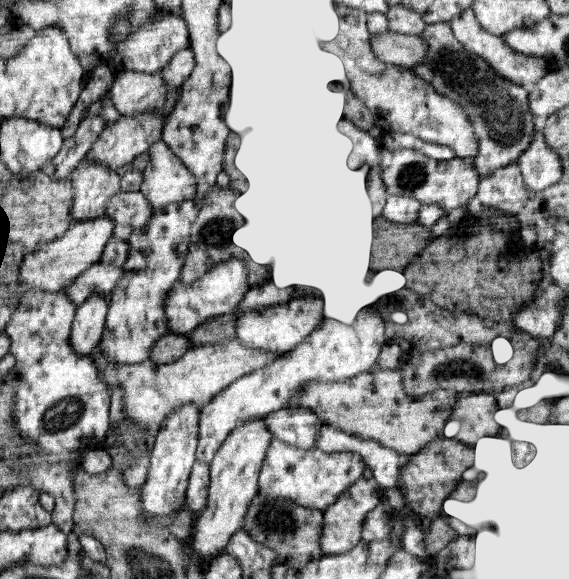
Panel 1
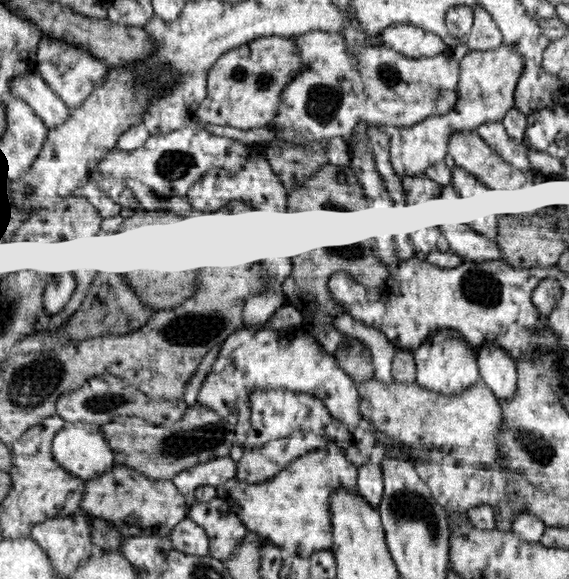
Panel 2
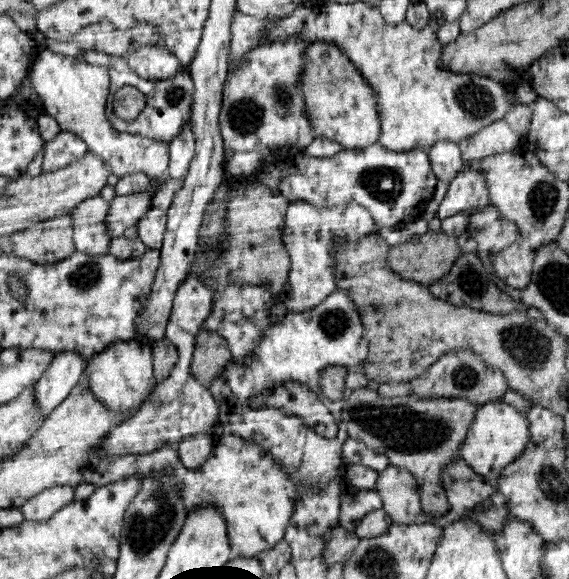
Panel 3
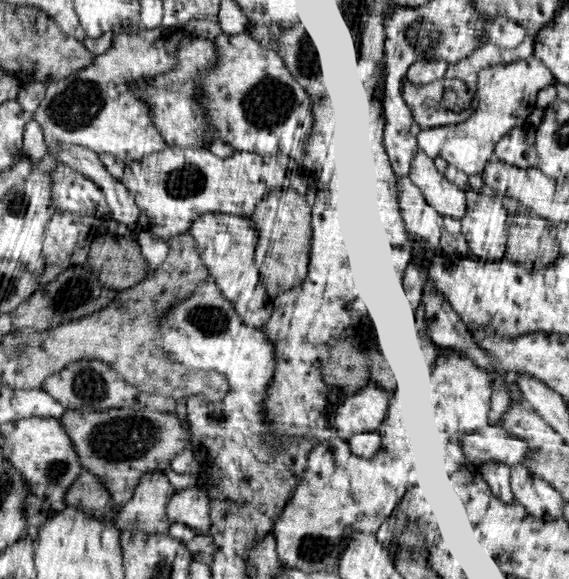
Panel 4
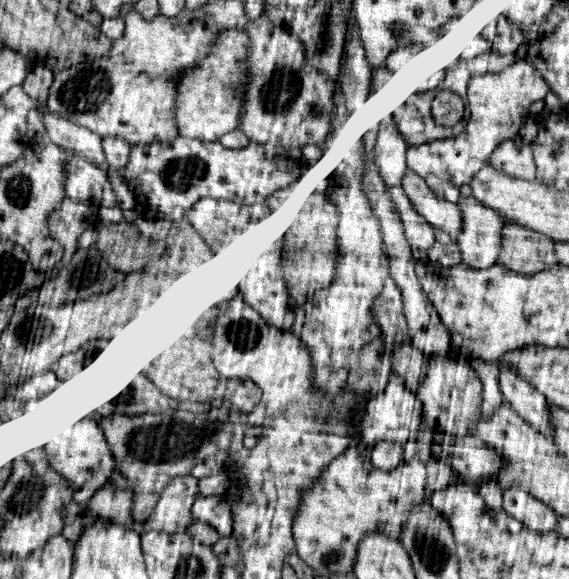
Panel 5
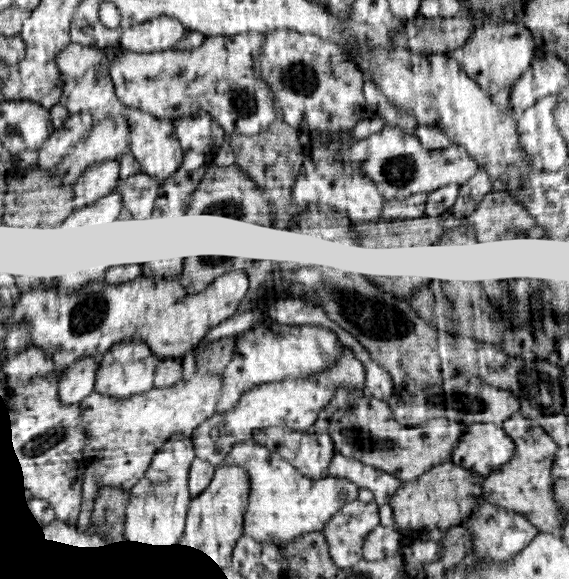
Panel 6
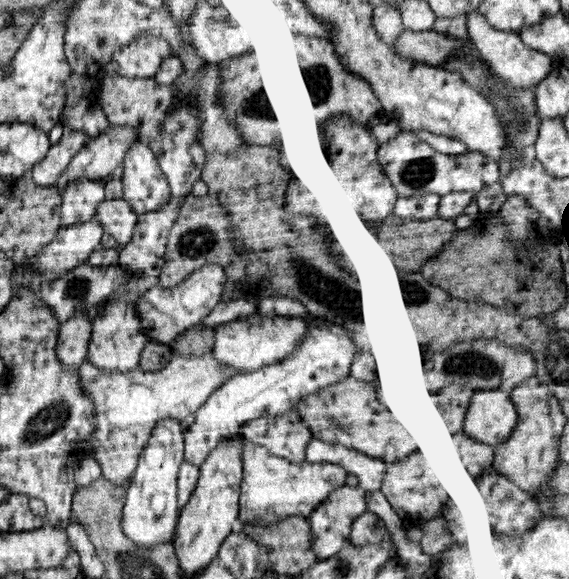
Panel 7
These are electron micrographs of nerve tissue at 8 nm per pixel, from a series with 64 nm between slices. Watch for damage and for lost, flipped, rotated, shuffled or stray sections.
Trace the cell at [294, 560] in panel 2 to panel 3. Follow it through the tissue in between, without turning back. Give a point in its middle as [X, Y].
[271, 561]

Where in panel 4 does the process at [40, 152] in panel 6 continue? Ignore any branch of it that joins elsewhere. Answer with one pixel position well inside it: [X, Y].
[518, 147]

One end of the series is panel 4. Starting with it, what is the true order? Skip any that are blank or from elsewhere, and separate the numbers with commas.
4, 5, 3, 2, 6, 7, 1

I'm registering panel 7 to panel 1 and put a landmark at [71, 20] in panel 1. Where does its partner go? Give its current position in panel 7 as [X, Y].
[65, 23]

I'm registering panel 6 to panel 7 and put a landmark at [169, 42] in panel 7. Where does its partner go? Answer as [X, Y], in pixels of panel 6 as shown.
[184, 14]

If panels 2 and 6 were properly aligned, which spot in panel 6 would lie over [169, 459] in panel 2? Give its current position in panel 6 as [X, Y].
[400, 462]

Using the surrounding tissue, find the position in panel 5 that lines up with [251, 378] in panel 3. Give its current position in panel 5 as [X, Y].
[327, 390]

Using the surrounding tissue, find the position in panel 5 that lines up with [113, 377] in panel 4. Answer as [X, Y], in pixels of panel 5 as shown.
[150, 385]

